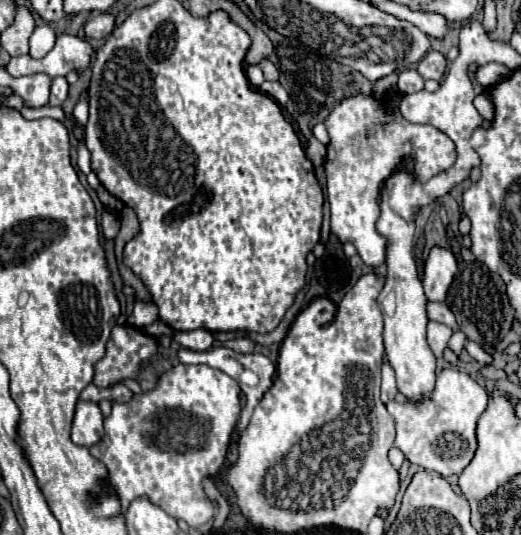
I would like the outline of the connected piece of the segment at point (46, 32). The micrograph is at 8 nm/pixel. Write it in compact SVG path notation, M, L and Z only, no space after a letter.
M40 25L34 29L34 33L30 35L30 57L34 59L42 59L56 43L56 35L50 29L50 25Z

